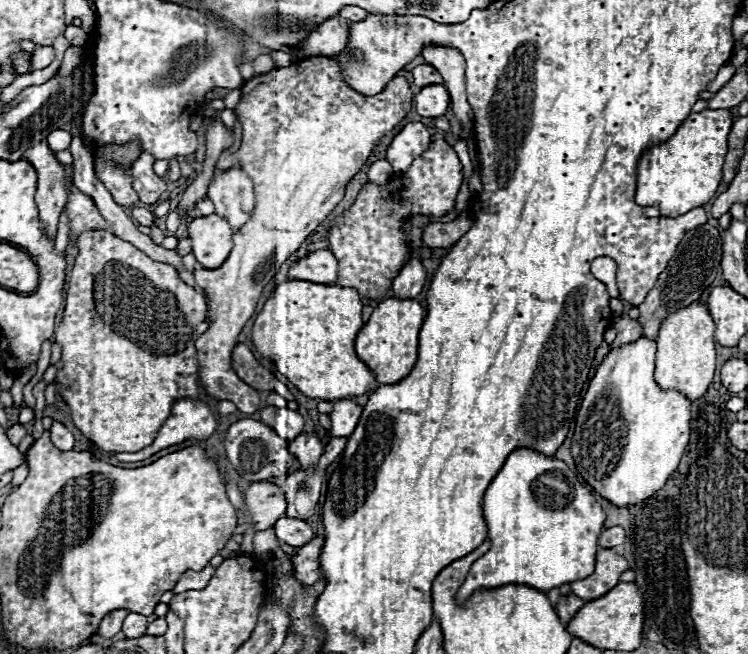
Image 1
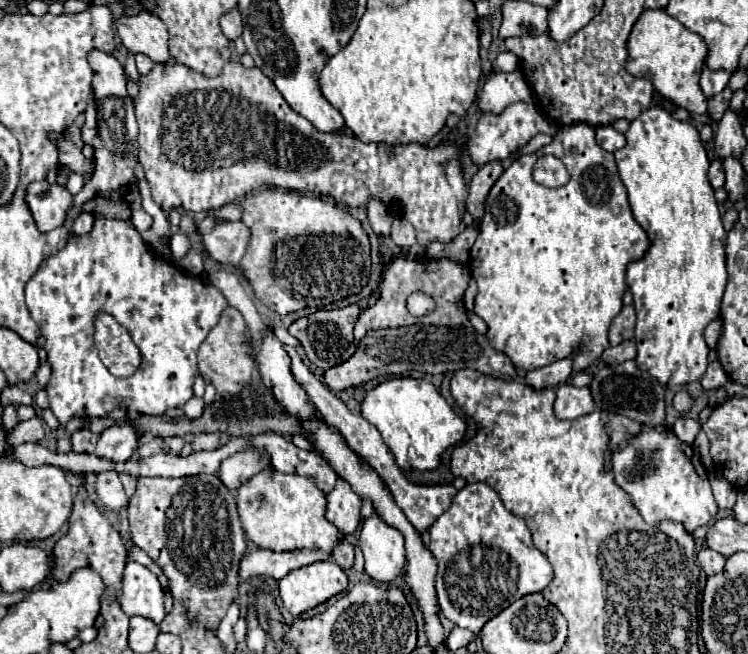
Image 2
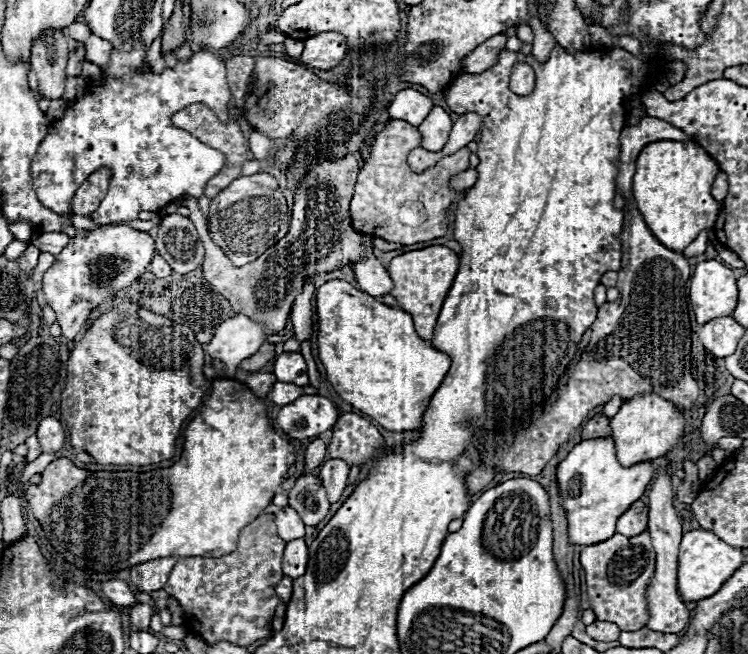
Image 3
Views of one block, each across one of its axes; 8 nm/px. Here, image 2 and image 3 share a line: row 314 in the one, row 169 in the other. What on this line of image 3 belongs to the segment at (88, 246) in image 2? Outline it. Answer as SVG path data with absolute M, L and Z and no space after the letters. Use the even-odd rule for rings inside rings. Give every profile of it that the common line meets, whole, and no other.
M138 40L132 50L112 48L108 66L100 70L102 78L96 84L92 84L90 94L84 94L74 102L70 102L64 110L64 116L50 124L48 136L38 146L38 152L32 160L32 178L40 202L56 214L68 214L72 198L80 188L80 184L102 166L108 166L112 170L112 180L108 194L104 196L100 206L90 214L90 218L96 224L130 222L136 220L138 212L142 210L158 212L160 208L178 198L186 196L200 198L204 192L204 182L208 182L212 174L218 174L222 170L224 154L202 144L186 130L174 128L170 118L176 110L202 102L212 110L216 110L222 122L228 120L228 104L232 100L232 94L226 82L224 58L220 58L210 50L200 50L194 52L188 60L180 60L174 68L166 68L162 74L146 76L150 74L150 66L146 62L146 46L142 40Z

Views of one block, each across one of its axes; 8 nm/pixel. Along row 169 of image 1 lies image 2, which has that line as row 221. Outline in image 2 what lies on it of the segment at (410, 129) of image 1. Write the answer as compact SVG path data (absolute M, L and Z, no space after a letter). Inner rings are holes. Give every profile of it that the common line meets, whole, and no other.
M394 218L394 222L392 222L392 240L398 246L412 246L416 242L414 226L406 218Z

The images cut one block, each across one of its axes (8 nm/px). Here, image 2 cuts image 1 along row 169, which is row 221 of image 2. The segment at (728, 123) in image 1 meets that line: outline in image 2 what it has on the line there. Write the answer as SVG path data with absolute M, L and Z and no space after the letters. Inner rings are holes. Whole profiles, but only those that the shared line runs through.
M652 106L630 122L626 146L614 152L620 178L628 190L628 200L636 222L646 230L652 246L644 258L628 264L626 282L634 294L636 308L636 364L650 372L664 386L684 386L704 376L710 348L704 342L704 328L720 316L720 302L726 288L726 230L708 182L708 156L698 130L690 122L674 120L670 112Z

